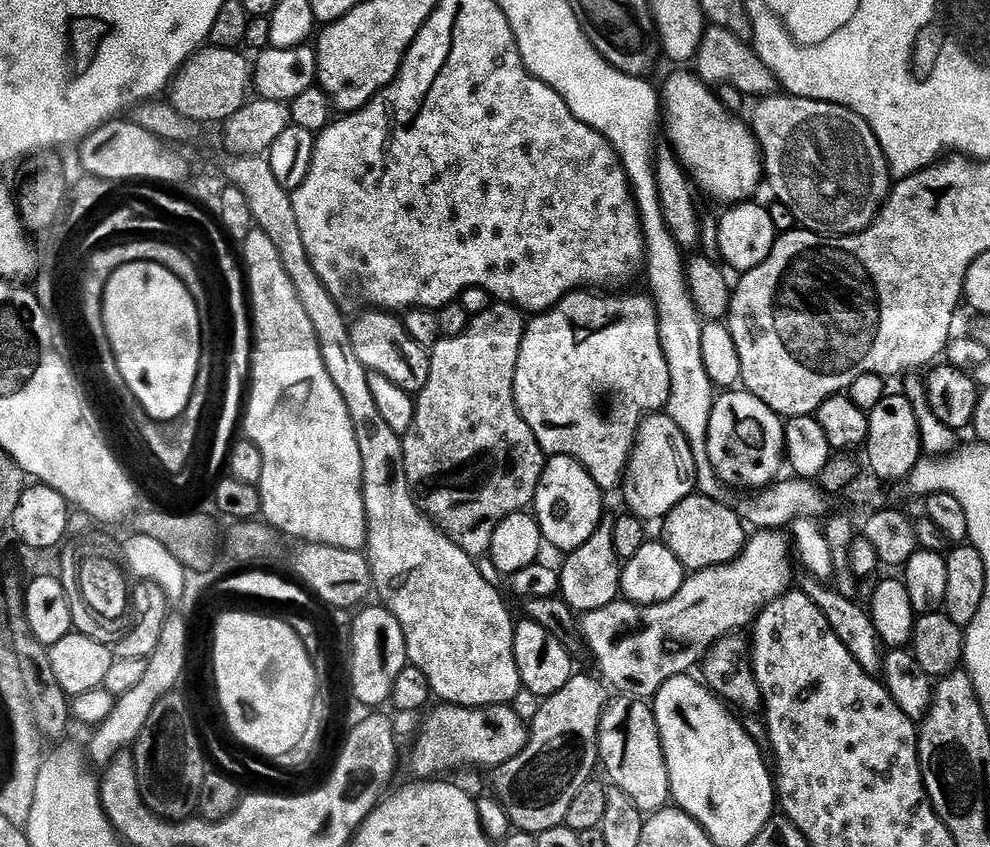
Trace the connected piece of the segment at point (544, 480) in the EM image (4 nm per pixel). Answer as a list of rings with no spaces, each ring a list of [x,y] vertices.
[[[569,456],[551,457],[544,465],[534,501],[534,515],[545,541],[553,544],[561,554],[573,552],[575,548],[590,542],[605,519],[604,499],[605,493],[578,461]]]

